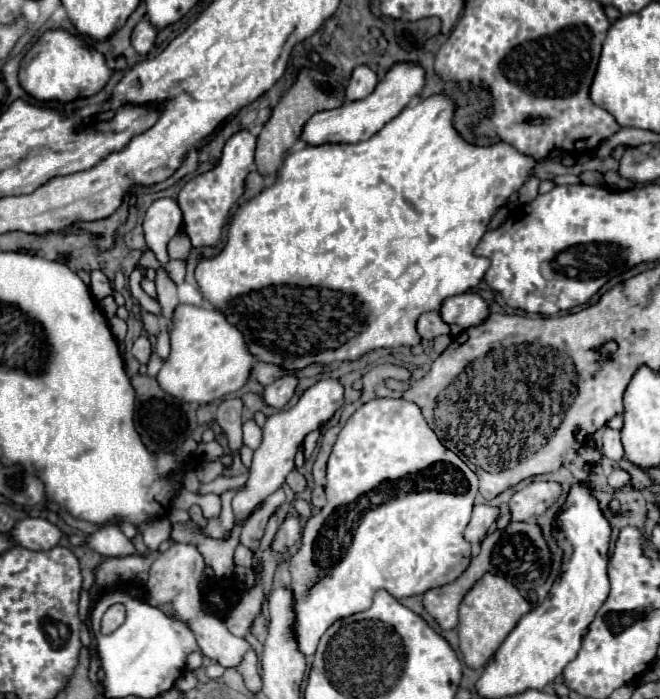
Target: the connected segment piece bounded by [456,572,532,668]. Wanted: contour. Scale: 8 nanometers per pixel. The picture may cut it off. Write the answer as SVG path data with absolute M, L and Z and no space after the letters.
M490 572L484 574L464 596L460 610L458 610L456 630L458 630L460 650L462 650L466 666L482 668L490 660L490 656L500 648L500 644L512 632L518 620L530 610L532 606L522 598L522 594L516 590L514 584L510 584L502 576L496 576Z

